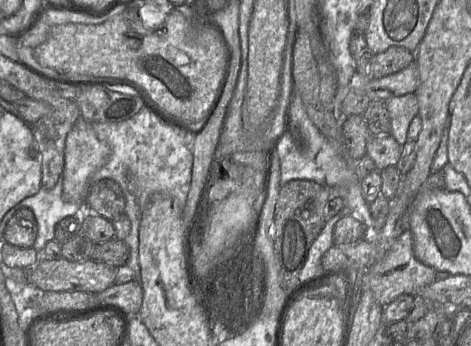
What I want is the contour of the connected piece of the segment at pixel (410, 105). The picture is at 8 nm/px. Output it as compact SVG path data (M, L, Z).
M415 93L392 97L385 102L391 123L391 135L403 146L411 121L419 114L419 103Z

